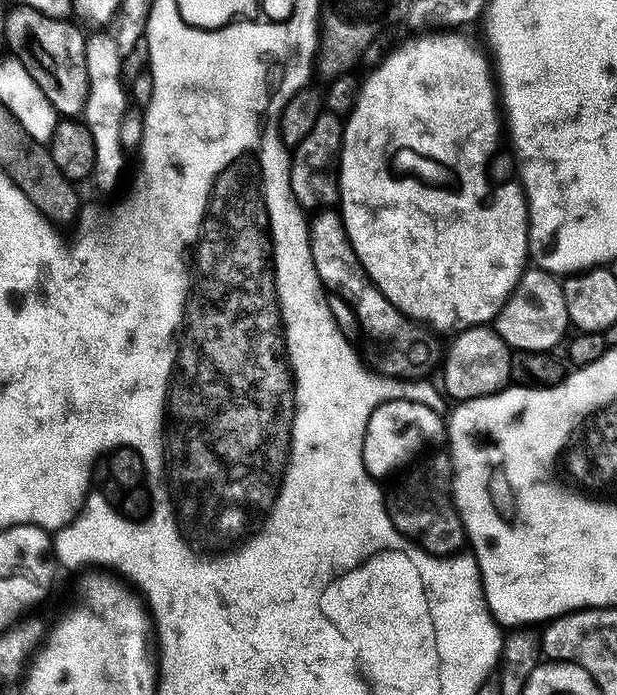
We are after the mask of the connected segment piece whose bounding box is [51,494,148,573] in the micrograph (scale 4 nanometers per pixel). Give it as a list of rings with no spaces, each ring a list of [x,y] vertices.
[[[92,494],[84,501],[84,506],[81,508],[78,516],[74,517],[64,528],[55,529],[54,535],[52,536],[51,555],[54,557],[57,565],[65,564],[68,568],[76,568],[79,564],[92,564],[88,566],[104,566],[100,564],[106,564],[110,567],[107,569],[120,573],[124,568],[124,548],[126,548],[126,540],[140,540],[140,532],[148,532],[148,518],[139,522],[129,519],[117,511],[115,507],[112,509],[111,506],[108,505],[106,497]]]

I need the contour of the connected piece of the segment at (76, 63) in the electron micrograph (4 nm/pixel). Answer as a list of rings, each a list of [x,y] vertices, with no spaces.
[[[21,6],[12,8],[4,20],[4,40],[8,43],[7,50],[13,57],[20,60],[22,66],[29,71],[29,76],[40,86],[52,103],[57,114],[64,118],[76,118],[84,111],[84,99],[88,97],[88,75],[86,74],[86,54],[84,53],[85,33],[80,33],[72,25],[71,19],[55,20],[53,16],[42,14],[38,10]]]

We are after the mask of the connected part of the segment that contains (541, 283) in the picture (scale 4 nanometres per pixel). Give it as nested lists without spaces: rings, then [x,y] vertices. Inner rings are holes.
[[[525,267],[520,281],[516,283],[502,310],[496,315],[494,327],[496,333],[513,350],[550,352],[551,347],[559,340],[565,339],[570,332],[563,283],[543,268]]]

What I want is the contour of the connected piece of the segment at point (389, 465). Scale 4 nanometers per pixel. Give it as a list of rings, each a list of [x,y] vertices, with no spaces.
[[[414,398],[402,400],[383,400],[372,409],[366,422],[366,434],[362,446],[362,458],[369,474],[374,478],[388,476],[408,464],[423,448],[431,444],[443,445],[446,440],[446,420],[441,413],[430,410],[430,406],[422,406]]]

